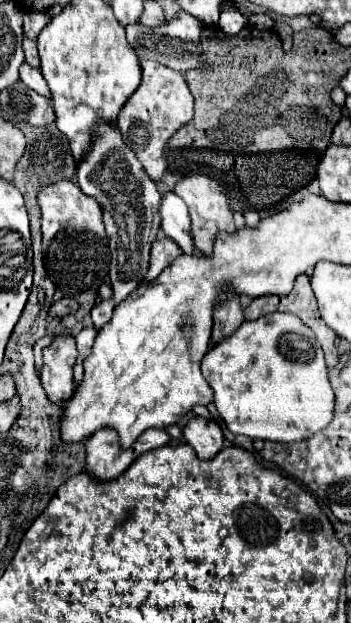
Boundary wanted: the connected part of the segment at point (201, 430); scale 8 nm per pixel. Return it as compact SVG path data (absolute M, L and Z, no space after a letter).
M192 417L182 433L200 459L210 459L224 447L222 429L212 417Z

